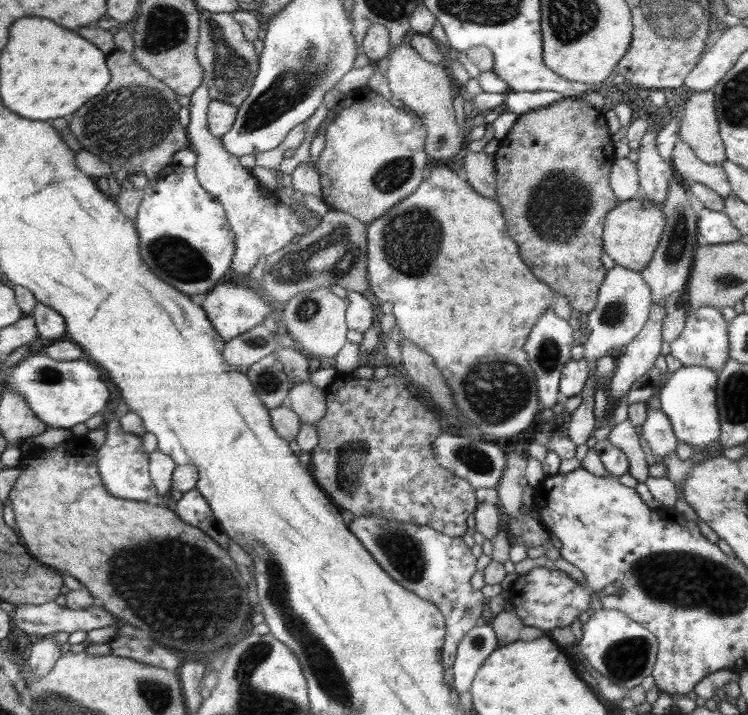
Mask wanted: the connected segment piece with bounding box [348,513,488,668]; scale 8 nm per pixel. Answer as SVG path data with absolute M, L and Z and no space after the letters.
M374 513L355 517L348 528L396 582L440 609L445 619L442 663L444 668L452 667L459 643L477 626L484 602L488 602L480 590L472 587L471 578L477 571L477 558L466 545L465 537L451 537L430 526L386 519Z

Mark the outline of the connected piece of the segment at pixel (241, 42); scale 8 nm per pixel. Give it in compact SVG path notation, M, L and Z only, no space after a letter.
M200 10L196 56L203 70L203 82L208 86L210 98L240 107L252 91L259 69L260 54L256 53L254 44L244 38L244 32L232 13Z

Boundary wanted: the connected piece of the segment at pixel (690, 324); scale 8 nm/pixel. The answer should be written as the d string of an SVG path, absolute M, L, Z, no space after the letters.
M701 306L694 310L694 314L686 317L682 332L669 344L670 354L684 366L705 366L719 372L729 359L728 325L729 322L724 319L719 309L713 306Z

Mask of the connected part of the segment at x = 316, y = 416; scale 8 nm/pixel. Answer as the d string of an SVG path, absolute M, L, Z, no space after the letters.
M310 381L298 385L292 384L286 404L298 416L301 423L315 426L326 413L325 389L316 387Z

